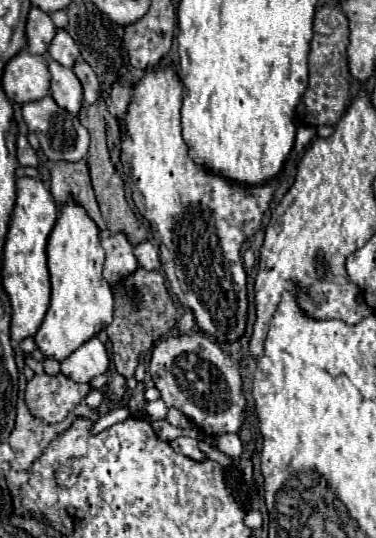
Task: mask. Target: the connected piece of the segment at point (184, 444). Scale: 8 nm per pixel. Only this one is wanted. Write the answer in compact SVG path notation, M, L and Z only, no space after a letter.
M182 435L182 437L174 439L174 441L170 441L170 447L172 447L176 453L186 455L186 457L190 457L190 459L194 459L194 461L206 459L204 453L198 449L198 441L192 439L192 437L184 437L184 435Z

